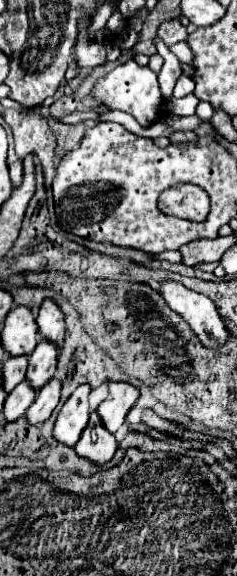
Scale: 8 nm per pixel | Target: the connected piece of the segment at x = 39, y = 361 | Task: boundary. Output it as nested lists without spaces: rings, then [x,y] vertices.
[[[38,341],[34,353],[30,353],[30,365],[26,379],[34,389],[40,389],[46,385],[54,373],[56,373],[56,363],[58,363],[58,347],[50,345],[50,341]]]

